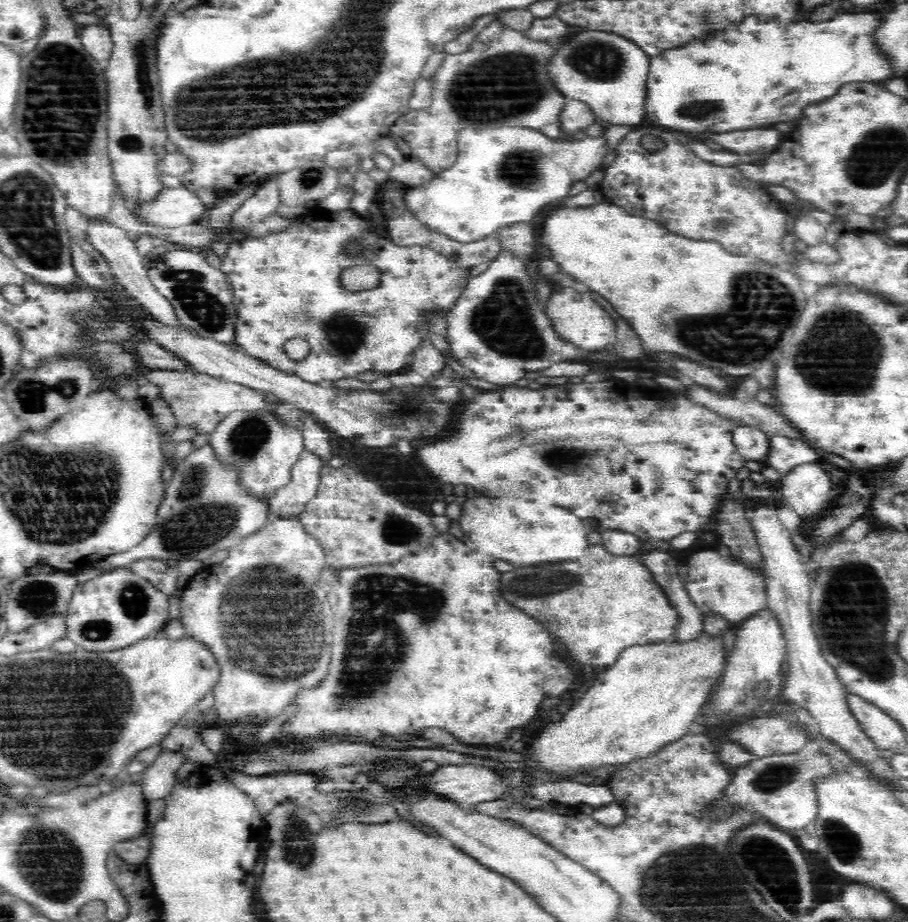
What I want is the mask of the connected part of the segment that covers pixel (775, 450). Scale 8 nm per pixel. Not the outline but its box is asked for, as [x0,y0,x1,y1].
[766,436,820,474]

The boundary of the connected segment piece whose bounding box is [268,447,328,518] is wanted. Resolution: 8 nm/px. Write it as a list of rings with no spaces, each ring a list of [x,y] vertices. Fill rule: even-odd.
[[[304,447],[290,469],[290,480],[268,499],[271,514],[295,518],[304,512],[306,504],[318,494],[319,472],[326,464],[322,455]]]

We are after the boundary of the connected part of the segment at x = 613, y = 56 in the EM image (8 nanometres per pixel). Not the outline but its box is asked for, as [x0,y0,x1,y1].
[552,32,650,126]

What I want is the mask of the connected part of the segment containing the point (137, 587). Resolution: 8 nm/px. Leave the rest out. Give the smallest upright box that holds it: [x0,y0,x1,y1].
[65,570,168,652]

